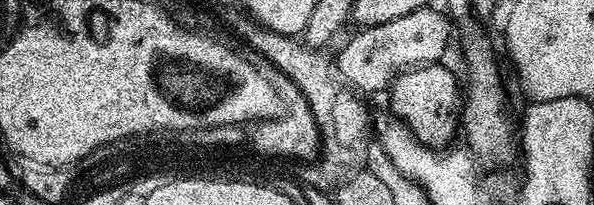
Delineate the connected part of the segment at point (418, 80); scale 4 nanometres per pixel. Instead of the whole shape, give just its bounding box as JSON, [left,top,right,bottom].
[388,64,463,144]

